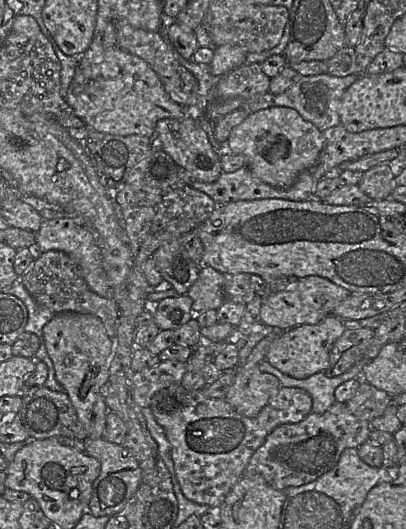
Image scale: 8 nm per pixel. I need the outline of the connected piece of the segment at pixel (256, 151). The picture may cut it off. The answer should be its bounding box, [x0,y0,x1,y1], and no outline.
[224,106,324,188]

